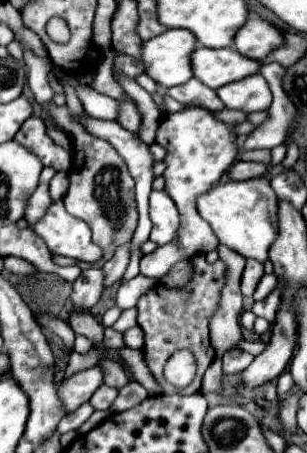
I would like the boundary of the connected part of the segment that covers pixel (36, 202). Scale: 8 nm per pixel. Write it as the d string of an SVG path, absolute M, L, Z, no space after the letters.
M45 167L43 173L41 173L41 179L39 179L39 187L37 191L31 195L29 203L27 203L27 209L25 209L25 219L29 223L29 227L33 229L33 225L47 213L47 209L51 207L53 199L49 195L49 181L53 179L57 171L51 169L51 167Z

